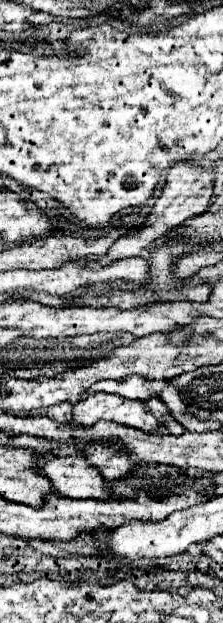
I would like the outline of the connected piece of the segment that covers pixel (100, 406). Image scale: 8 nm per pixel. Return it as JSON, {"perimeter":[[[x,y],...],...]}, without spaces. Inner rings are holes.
{"perimeter":[[[97,392],[87,400],[73,404],[73,422],[91,426],[97,420],[111,420],[147,432],[159,430],[159,420],[143,402],[127,400],[105,392]]]}

